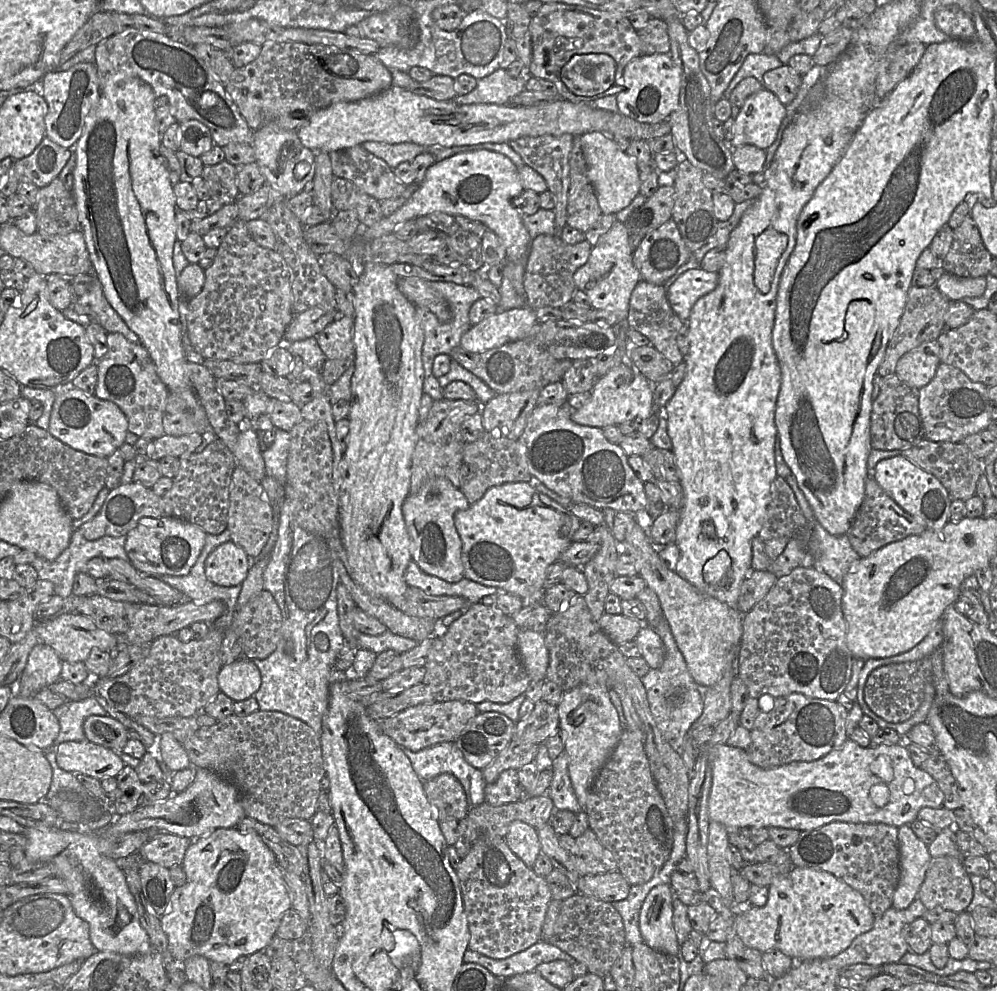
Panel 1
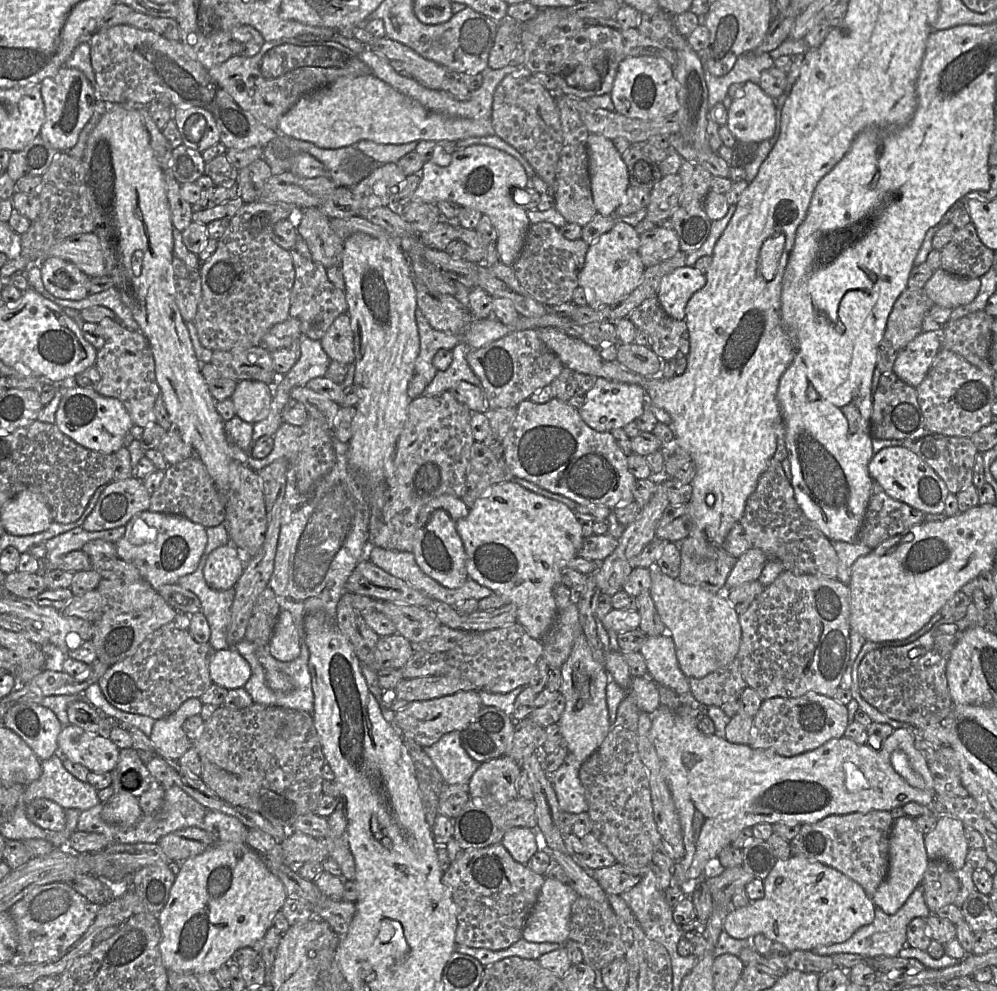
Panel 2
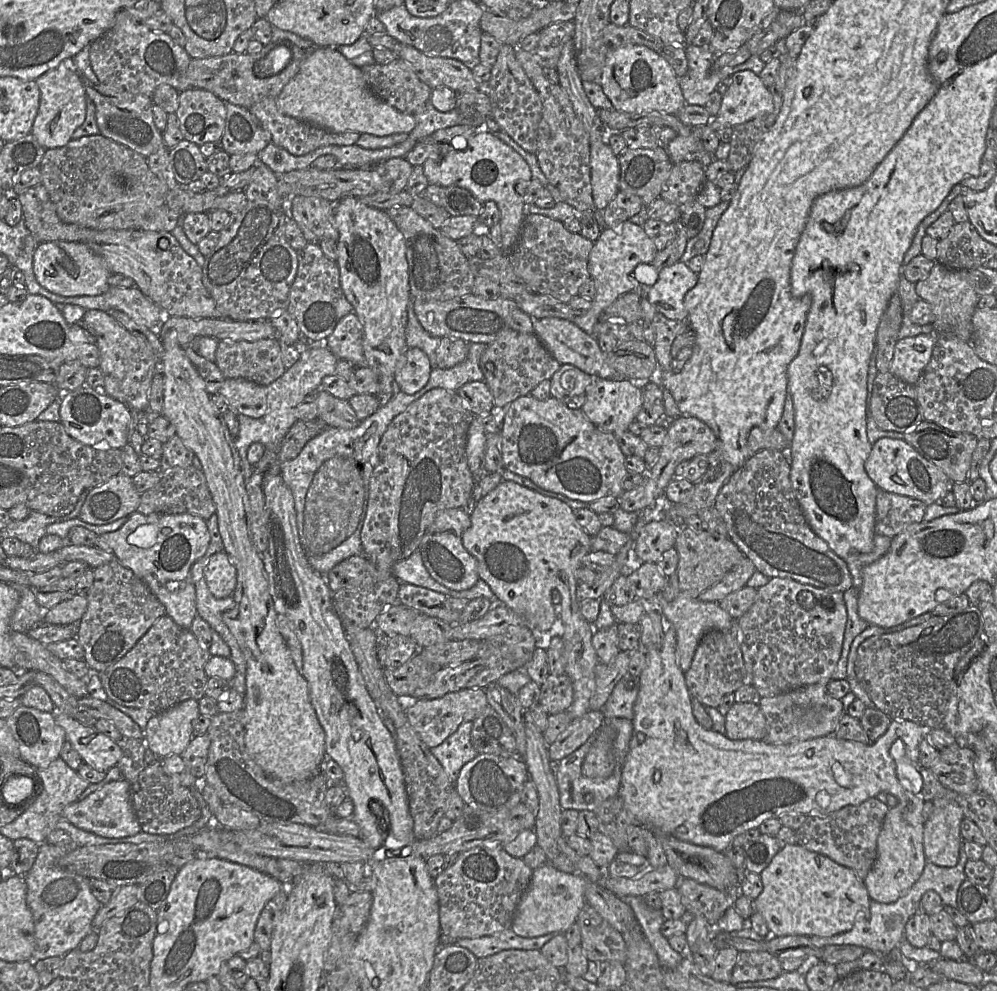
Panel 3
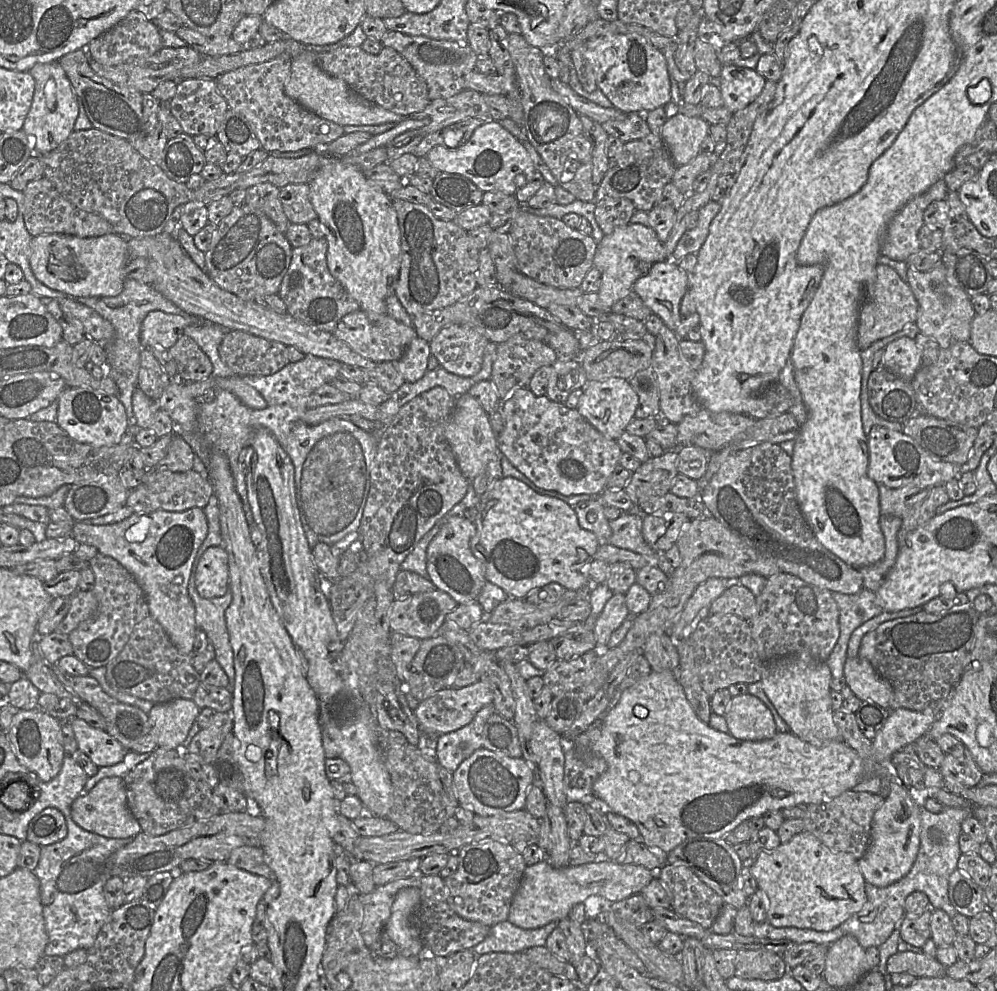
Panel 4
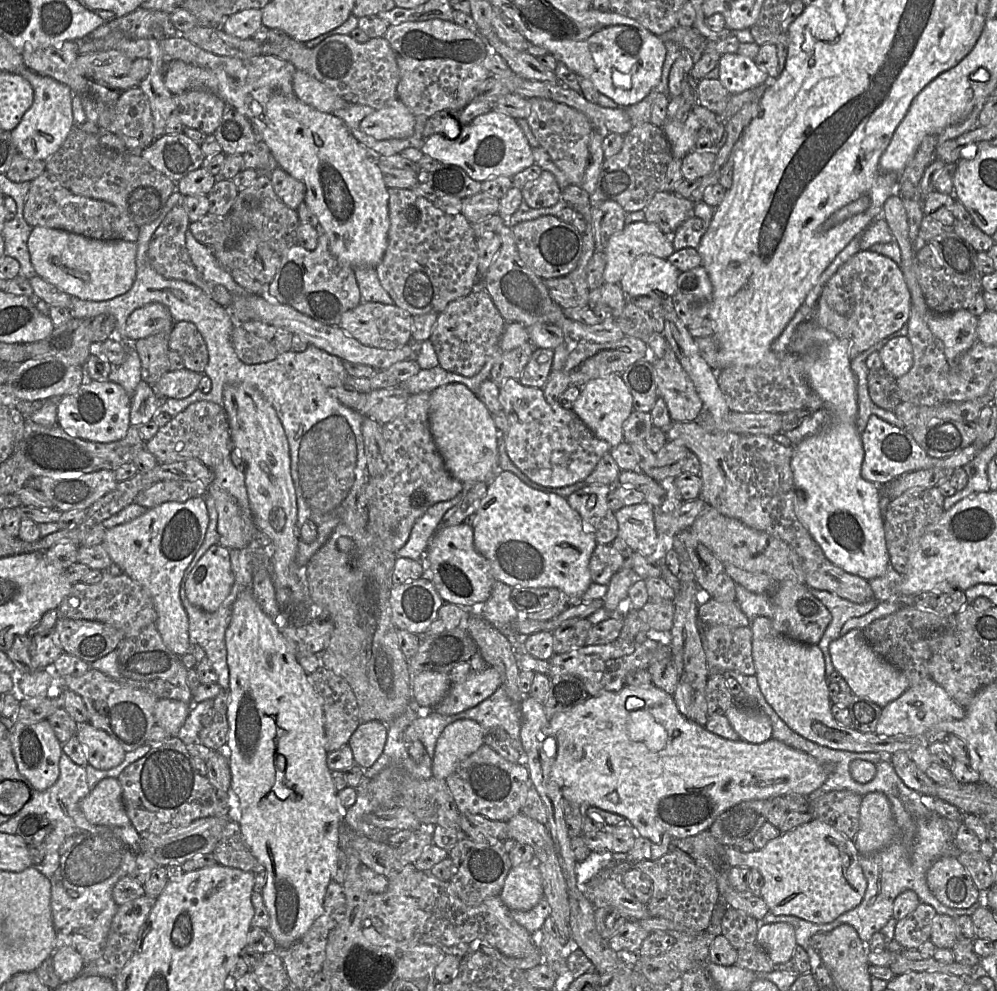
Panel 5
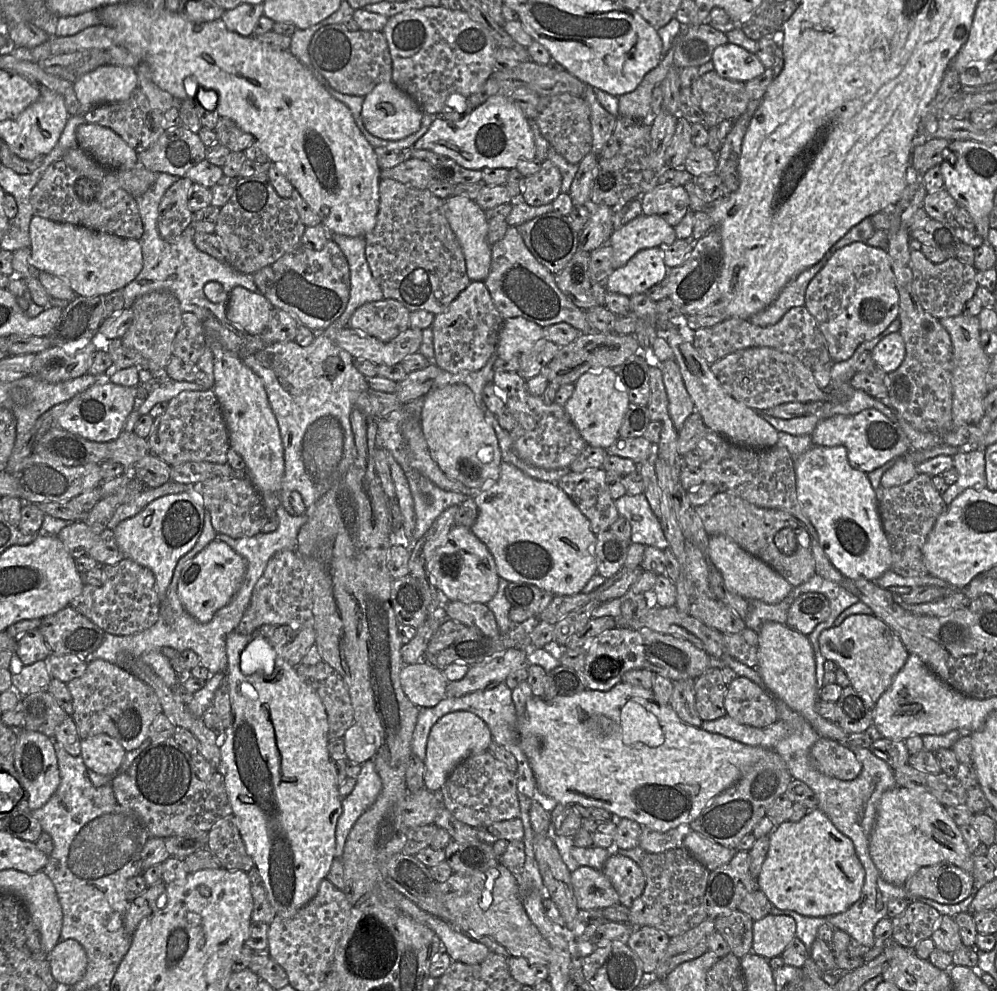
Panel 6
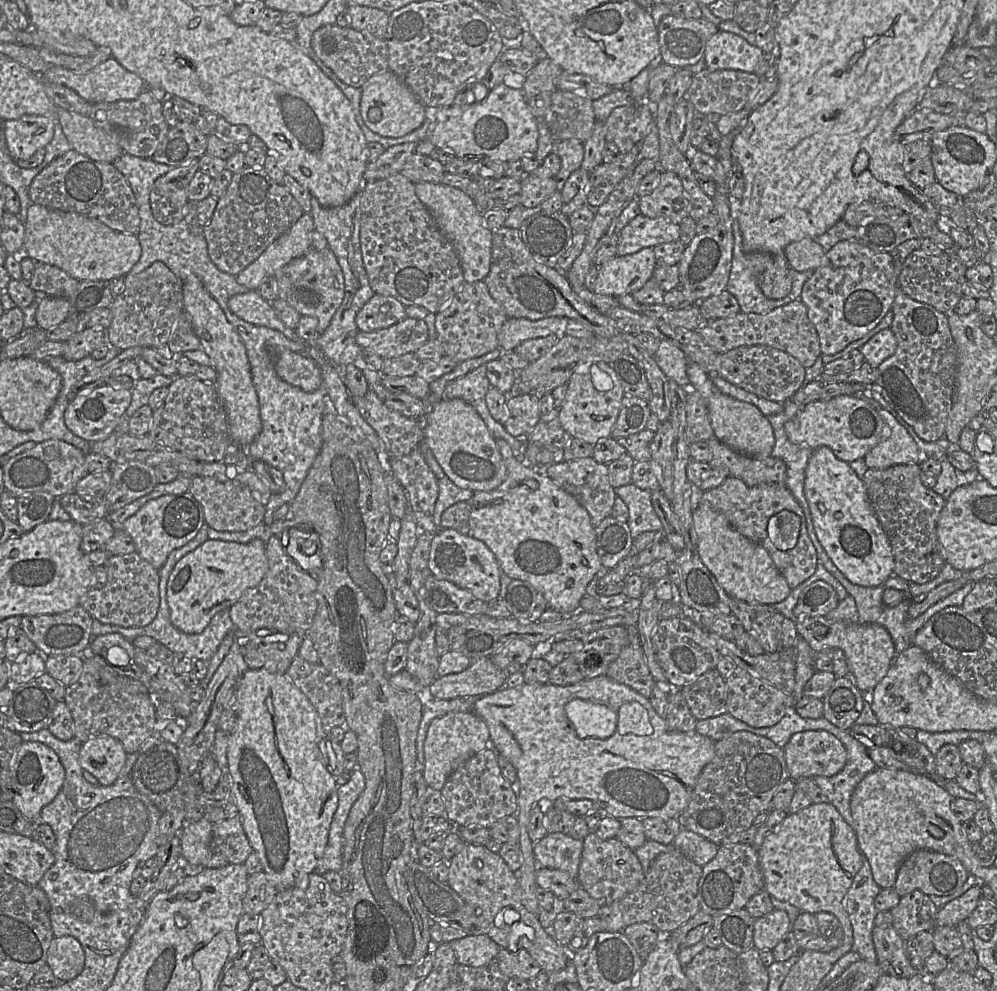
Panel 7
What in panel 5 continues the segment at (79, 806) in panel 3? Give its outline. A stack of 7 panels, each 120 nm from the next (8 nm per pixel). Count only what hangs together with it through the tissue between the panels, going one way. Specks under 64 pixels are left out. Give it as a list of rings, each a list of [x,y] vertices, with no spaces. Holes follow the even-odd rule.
[[[117,778],[101,780],[81,800],[80,810],[95,825],[123,827],[131,824],[122,800],[122,789]]]

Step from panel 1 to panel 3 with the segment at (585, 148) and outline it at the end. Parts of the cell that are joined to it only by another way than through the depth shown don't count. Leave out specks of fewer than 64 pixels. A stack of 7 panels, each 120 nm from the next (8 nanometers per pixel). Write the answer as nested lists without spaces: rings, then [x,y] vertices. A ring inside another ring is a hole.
[[[607,139],[591,144],[590,172],[595,208],[604,210],[620,191],[619,160],[607,143]]]

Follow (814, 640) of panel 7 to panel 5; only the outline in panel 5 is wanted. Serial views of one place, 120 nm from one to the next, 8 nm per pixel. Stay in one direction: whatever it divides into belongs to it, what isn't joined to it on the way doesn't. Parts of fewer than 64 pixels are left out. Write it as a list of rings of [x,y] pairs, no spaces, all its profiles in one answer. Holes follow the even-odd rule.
[[[852,629],[829,644],[835,670],[847,682],[853,695],[868,699],[880,708],[900,697],[908,688],[908,676],[879,656],[866,641],[863,630]]]

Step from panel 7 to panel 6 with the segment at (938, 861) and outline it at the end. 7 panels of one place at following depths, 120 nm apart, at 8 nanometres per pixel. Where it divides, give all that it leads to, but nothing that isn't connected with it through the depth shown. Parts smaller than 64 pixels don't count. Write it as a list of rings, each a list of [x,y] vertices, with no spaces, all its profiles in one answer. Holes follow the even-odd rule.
[[[938,863],[920,868],[907,879],[904,887],[913,897],[957,904],[971,894],[974,878],[953,864]]]

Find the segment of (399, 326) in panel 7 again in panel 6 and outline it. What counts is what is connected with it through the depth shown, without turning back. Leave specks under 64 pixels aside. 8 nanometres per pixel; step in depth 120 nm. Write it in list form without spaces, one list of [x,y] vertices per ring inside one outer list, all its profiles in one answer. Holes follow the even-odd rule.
[[[346,327],[335,336],[339,347],[354,359],[365,359],[377,366],[401,363],[407,356],[419,351],[423,338],[421,329],[409,327],[389,342],[383,342]]]

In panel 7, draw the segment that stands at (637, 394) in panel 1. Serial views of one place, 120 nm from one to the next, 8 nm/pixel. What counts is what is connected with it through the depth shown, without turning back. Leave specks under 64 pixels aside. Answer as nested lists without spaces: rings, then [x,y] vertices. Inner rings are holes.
[[[588,361],[577,366],[567,382],[567,392],[558,419],[563,429],[573,438],[589,444],[611,436],[624,397],[623,387],[611,364],[603,361]]]

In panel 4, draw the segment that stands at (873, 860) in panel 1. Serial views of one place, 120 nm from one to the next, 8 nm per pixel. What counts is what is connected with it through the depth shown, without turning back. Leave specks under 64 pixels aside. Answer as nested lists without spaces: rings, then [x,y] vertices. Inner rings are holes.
[[[849,790],[830,802],[808,805],[808,811],[803,818],[805,831],[814,835],[832,851],[849,853],[858,861],[867,851],[872,819],[884,800],[878,794]]]

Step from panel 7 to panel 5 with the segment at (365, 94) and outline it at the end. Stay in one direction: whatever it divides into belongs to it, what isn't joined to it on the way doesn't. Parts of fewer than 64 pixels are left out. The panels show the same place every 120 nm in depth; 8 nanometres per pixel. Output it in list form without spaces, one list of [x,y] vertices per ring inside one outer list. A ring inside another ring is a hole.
[[[398,98],[373,110],[360,123],[360,130],[376,140],[405,139],[414,133],[415,116]]]

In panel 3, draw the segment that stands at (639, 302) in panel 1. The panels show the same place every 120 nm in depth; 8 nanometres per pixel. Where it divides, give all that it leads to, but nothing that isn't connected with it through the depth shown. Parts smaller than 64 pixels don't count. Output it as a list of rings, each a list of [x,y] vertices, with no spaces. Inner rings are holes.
[[[642,295],[641,321],[648,321],[655,330],[655,341],[652,345],[661,372],[672,371],[671,347],[674,339],[688,330],[687,321],[675,321],[665,318],[657,309]]]

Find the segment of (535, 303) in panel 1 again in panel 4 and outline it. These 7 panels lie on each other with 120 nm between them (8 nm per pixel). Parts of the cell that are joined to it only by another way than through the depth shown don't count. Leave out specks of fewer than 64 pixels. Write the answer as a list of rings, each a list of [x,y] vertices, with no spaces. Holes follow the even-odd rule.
[[[520,205],[509,209],[512,225],[509,230],[517,271],[540,283],[561,289],[579,288],[593,267],[597,243],[592,236],[567,226],[561,219],[541,217],[524,211]]]

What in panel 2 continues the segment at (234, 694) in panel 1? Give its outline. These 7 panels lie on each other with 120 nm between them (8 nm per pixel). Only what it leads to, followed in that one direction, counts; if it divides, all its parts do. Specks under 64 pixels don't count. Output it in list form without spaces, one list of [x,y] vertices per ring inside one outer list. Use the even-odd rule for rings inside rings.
[[[233,647],[216,651],[209,671],[212,682],[227,690],[243,688],[251,677],[249,663]]]

